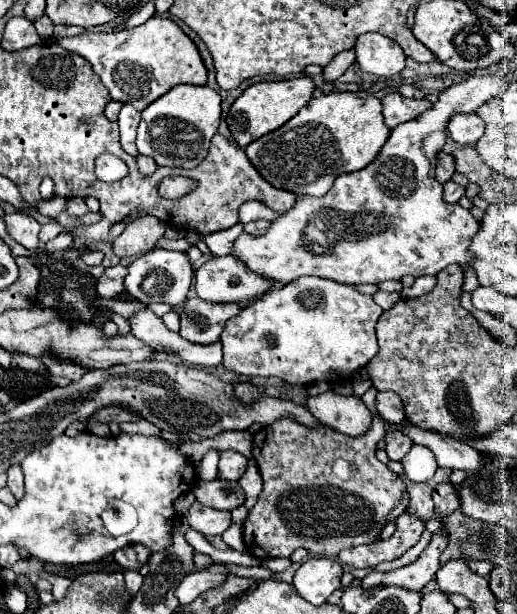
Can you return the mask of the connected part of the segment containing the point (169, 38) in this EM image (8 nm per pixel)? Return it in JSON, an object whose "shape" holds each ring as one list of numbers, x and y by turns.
{"shape":[[150,17,144,25,128,31,84,31,78,37,52,37,48,41,58,43,66,51,78,53,86,61,90,61,94,71,102,77,102,83,110,91,110,97,120,103,130,103,138,111,146,109,152,101,180,83,206,85,206,67,196,45,172,19]]}

